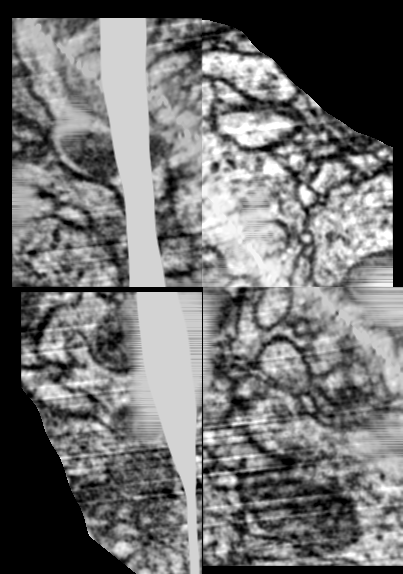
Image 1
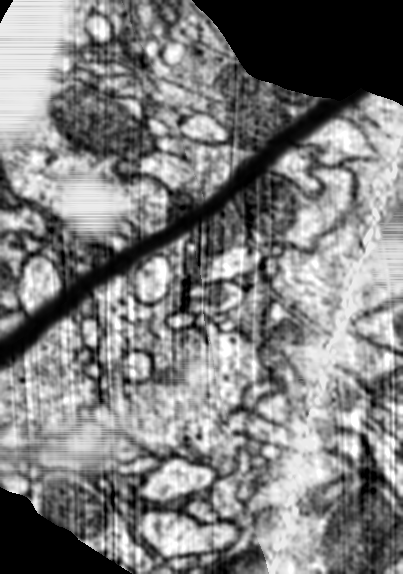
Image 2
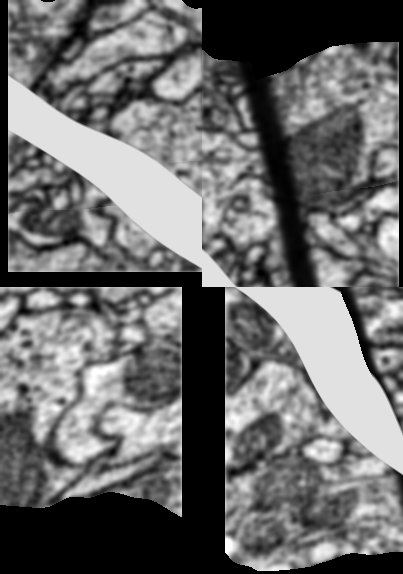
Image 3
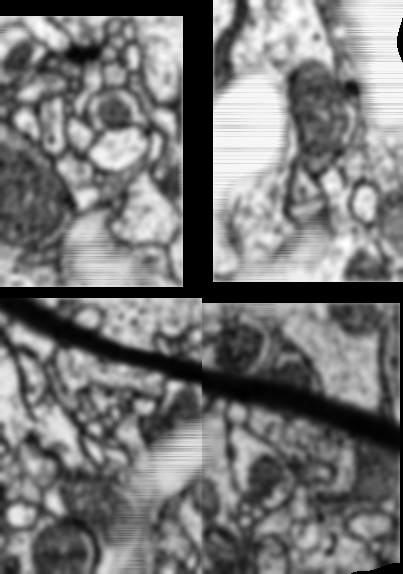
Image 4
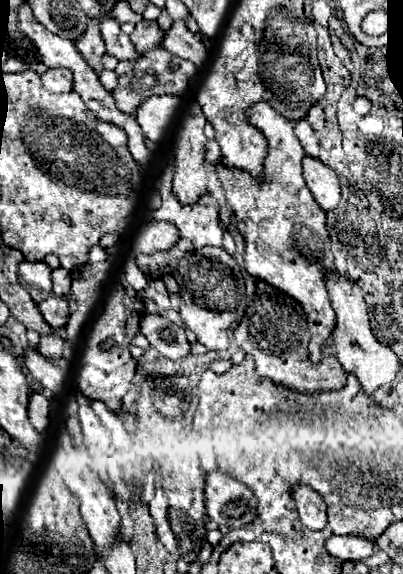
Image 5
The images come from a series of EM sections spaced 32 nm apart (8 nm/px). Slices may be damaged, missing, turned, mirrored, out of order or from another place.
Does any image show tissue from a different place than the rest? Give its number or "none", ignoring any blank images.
none

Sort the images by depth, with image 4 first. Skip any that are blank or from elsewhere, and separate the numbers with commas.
4, 3, 1, 2, 5

